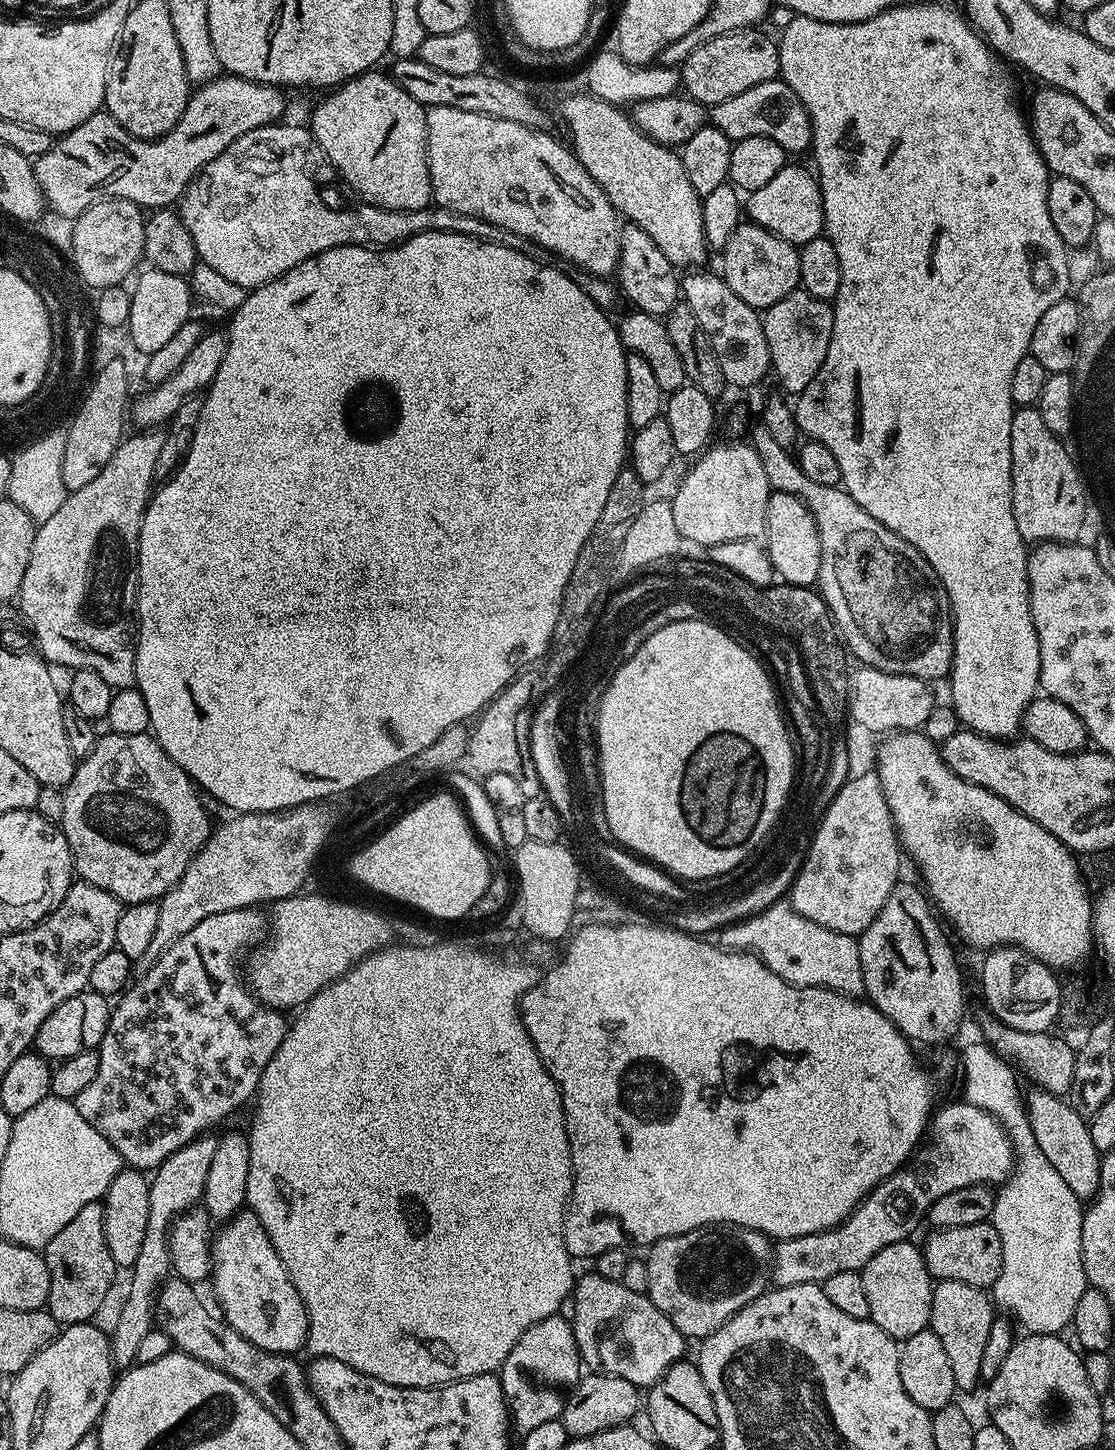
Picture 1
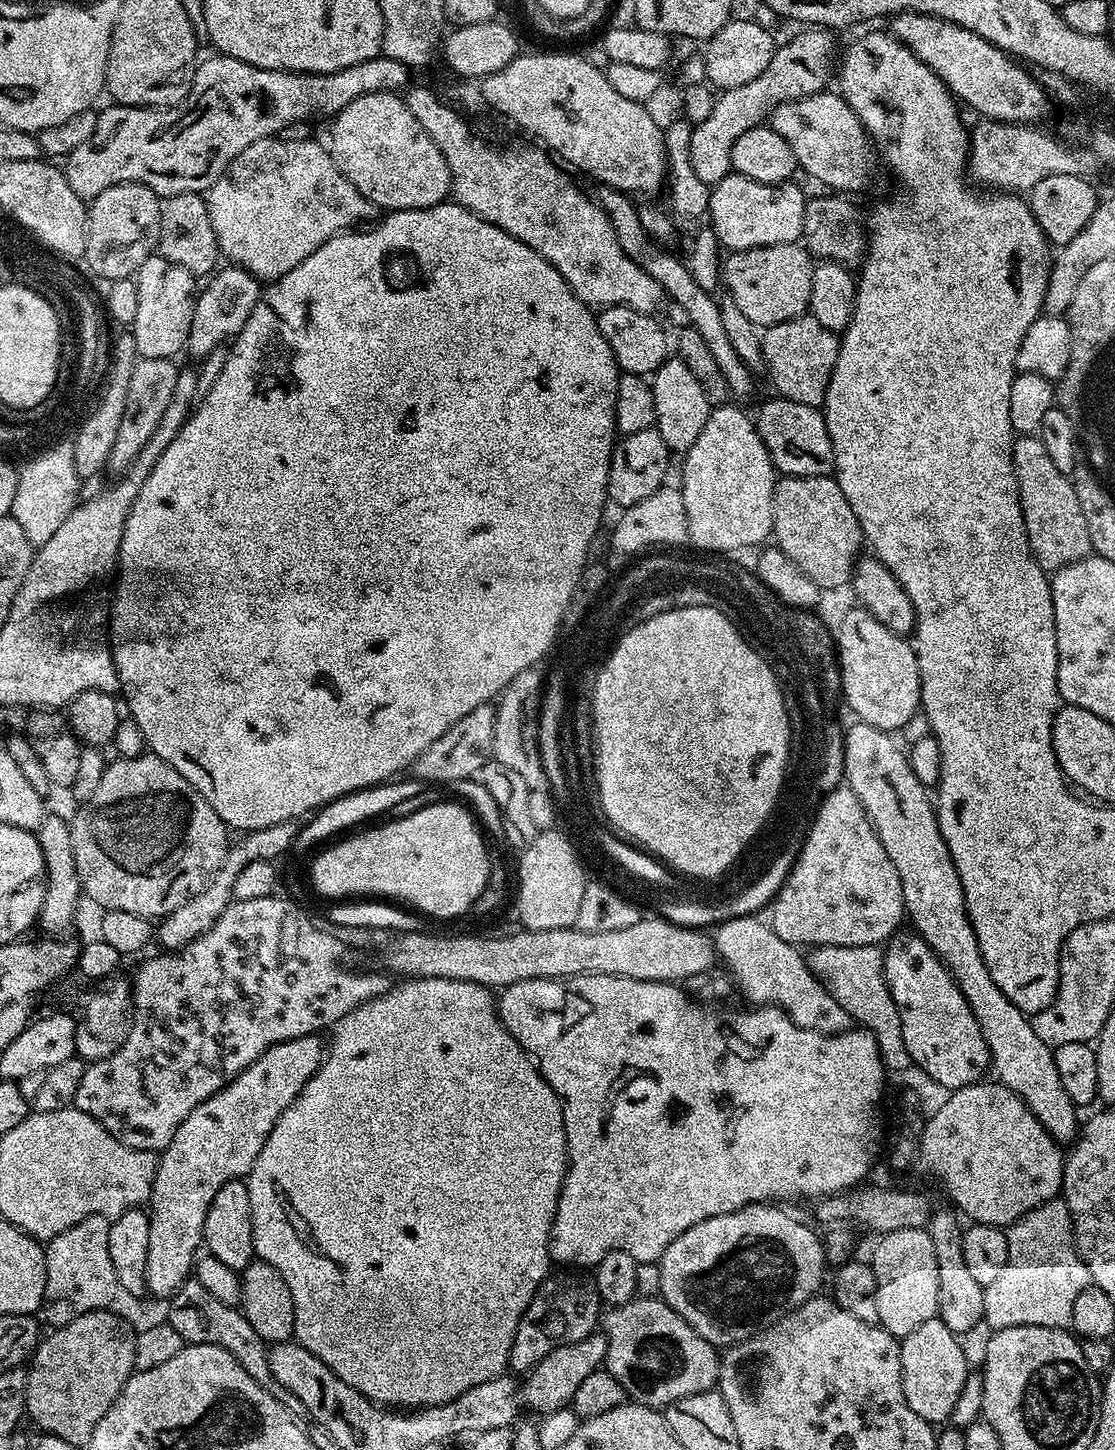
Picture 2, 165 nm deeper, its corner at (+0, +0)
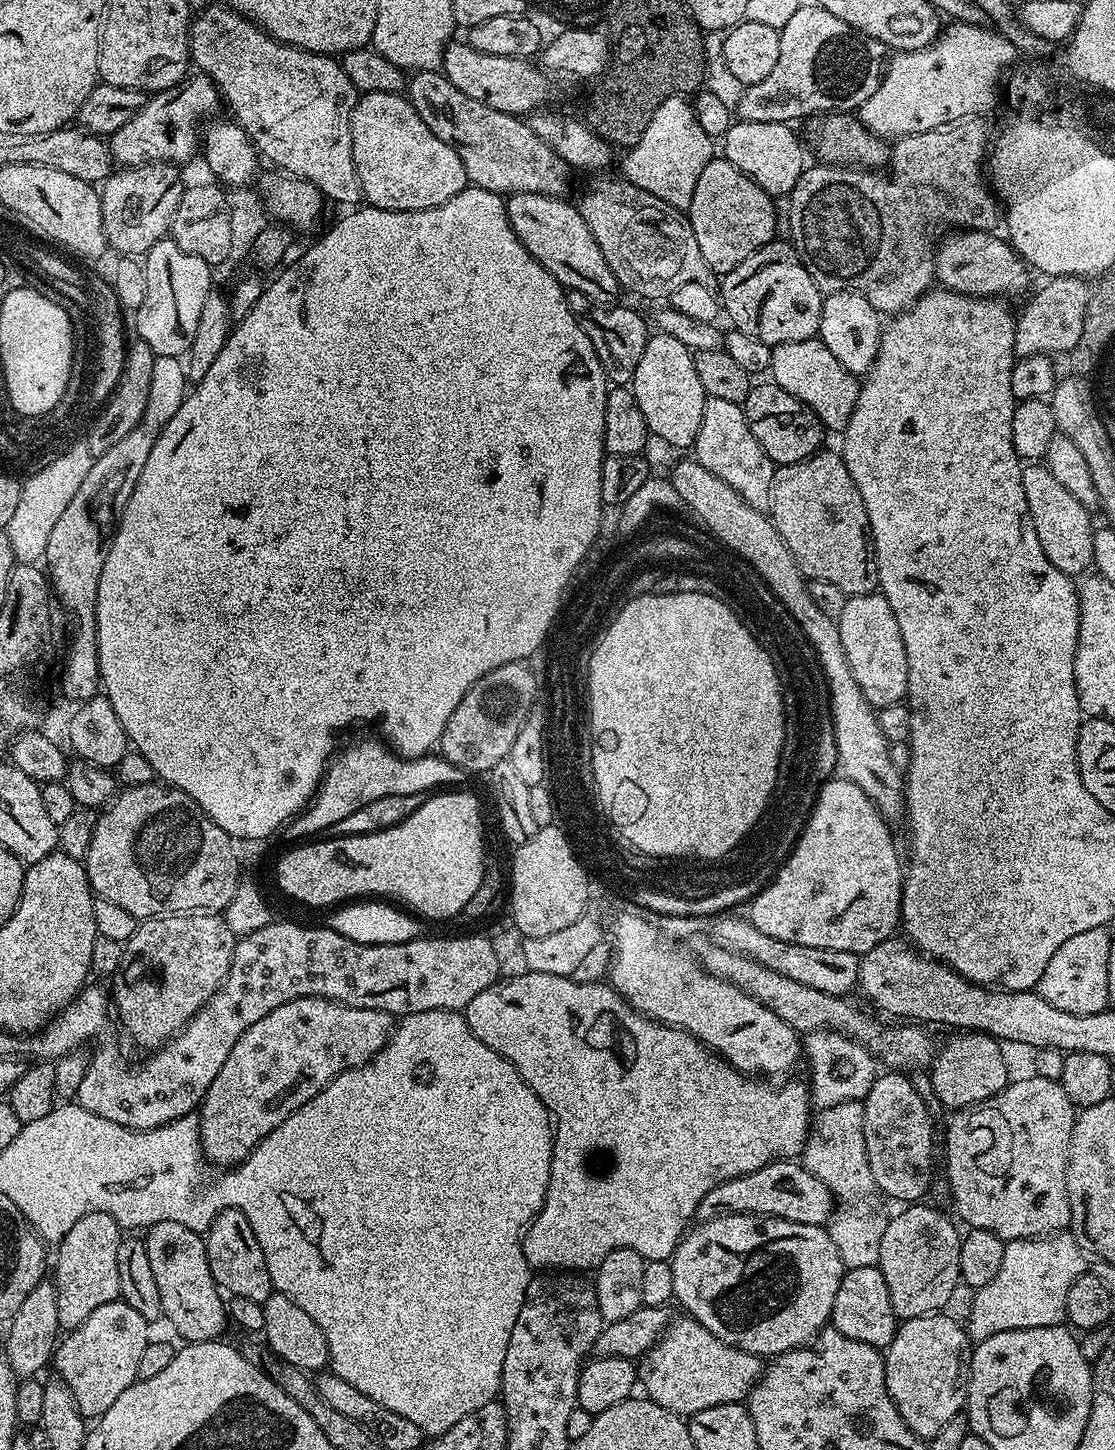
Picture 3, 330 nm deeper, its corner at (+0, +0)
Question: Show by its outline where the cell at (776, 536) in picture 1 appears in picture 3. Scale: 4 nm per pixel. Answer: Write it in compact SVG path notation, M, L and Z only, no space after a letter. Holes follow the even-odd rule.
M821 450L802 462L779 465L772 474L770 519L808 580L834 582L845 597L877 591L866 506L839 451Z

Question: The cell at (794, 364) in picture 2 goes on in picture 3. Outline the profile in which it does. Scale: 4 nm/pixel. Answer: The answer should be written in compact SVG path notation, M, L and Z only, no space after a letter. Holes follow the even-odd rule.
M819 338L802 342L782 342L771 349L772 357L768 364L772 367L771 383L776 384L786 394L794 394L798 402L802 402L829 433L843 433L850 422L850 414L854 414L861 381L857 373L846 370Z

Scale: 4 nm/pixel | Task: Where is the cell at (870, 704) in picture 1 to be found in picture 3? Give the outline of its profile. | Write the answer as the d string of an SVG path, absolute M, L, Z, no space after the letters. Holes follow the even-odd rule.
M879 591L861 596L849 596L842 606L838 621L842 650L846 650L846 662L854 670L854 679L862 686L862 694L879 710L891 704L901 703L908 695L908 659L902 642L902 630L898 630L898 618L890 610L890 602Z

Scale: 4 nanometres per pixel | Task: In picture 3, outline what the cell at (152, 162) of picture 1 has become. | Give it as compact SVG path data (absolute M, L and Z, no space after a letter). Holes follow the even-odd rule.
M189 75L172 88L155 93L144 103L142 110L138 110L138 114L134 114L134 118L130 118L126 126L122 126L122 130L111 136L110 151L113 161L125 168L154 162L184 166L195 152L197 155L201 147L200 119L210 115L221 104L220 91L209 76Z

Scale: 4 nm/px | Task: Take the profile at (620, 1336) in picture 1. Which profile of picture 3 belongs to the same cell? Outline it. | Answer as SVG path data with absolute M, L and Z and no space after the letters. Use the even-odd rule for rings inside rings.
M673 1319L661 1334L660 1341L649 1352L639 1357L638 1380L642 1388L644 1384L645 1390L648 1391L645 1392L647 1399L653 1400L667 1412L674 1412L685 1418L693 1416L698 1410L706 1410L710 1406L739 1404L747 1401L748 1393L760 1378L761 1357L722 1342L722 1338L710 1334L710 1330L706 1330L706 1326L702 1326L697 1320L683 1319Z

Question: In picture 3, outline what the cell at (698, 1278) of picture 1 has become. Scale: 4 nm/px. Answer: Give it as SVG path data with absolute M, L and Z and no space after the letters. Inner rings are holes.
M746 1214L716 1216L713 1220L697 1223L695 1227L684 1233L679 1246L672 1254L670 1263L674 1270L675 1303L677 1305L680 1303L688 1311L685 1313L691 1319L697 1320L702 1326L706 1326L706 1330L710 1330L710 1334L722 1338L722 1342L746 1350L761 1358L775 1358L792 1348L811 1345L816 1337L829 1327L834 1310L834 1297L838 1295L838 1286L842 1286L842 1278L846 1271L843 1260L839 1256L838 1247L831 1240L831 1234L827 1227L818 1224L790 1222L773 1216L747 1216Z

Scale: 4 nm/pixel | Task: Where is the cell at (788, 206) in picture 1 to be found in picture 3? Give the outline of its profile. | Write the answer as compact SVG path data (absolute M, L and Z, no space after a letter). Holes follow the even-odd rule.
M713 158L705 166L694 189L690 219L694 237L710 270L717 274L734 270L734 266L750 258L750 254L772 243L777 235L776 208L772 204L775 204L773 197L730 161Z

